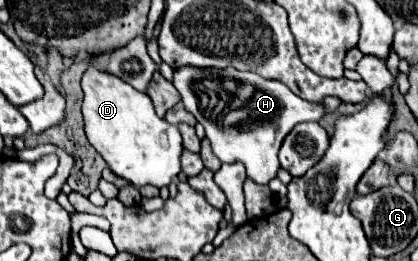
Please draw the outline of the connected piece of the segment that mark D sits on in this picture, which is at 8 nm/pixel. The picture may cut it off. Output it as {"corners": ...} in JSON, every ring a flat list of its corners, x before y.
{"corners":[[90,66,82,76,82,114,90,144,102,154,114,174,140,188,144,184,168,186,180,172,182,138,174,124,158,118,146,92,138,92,128,82]]}

